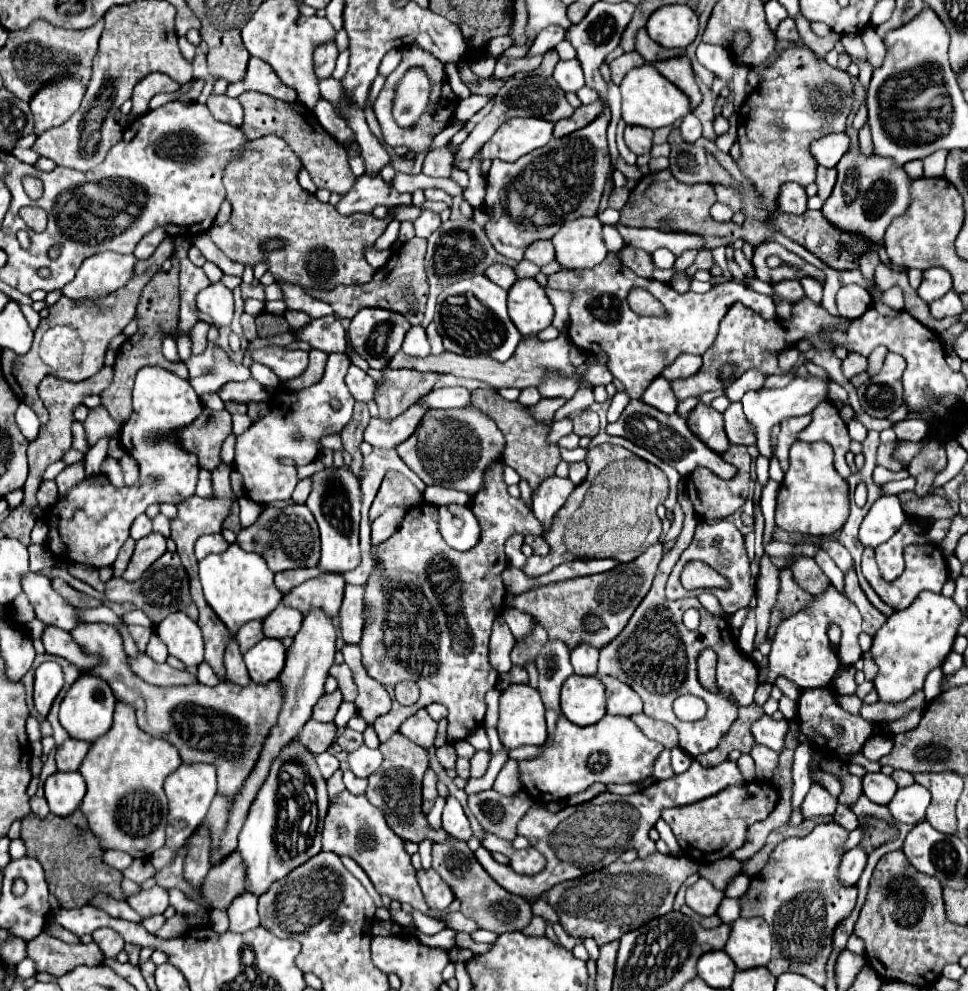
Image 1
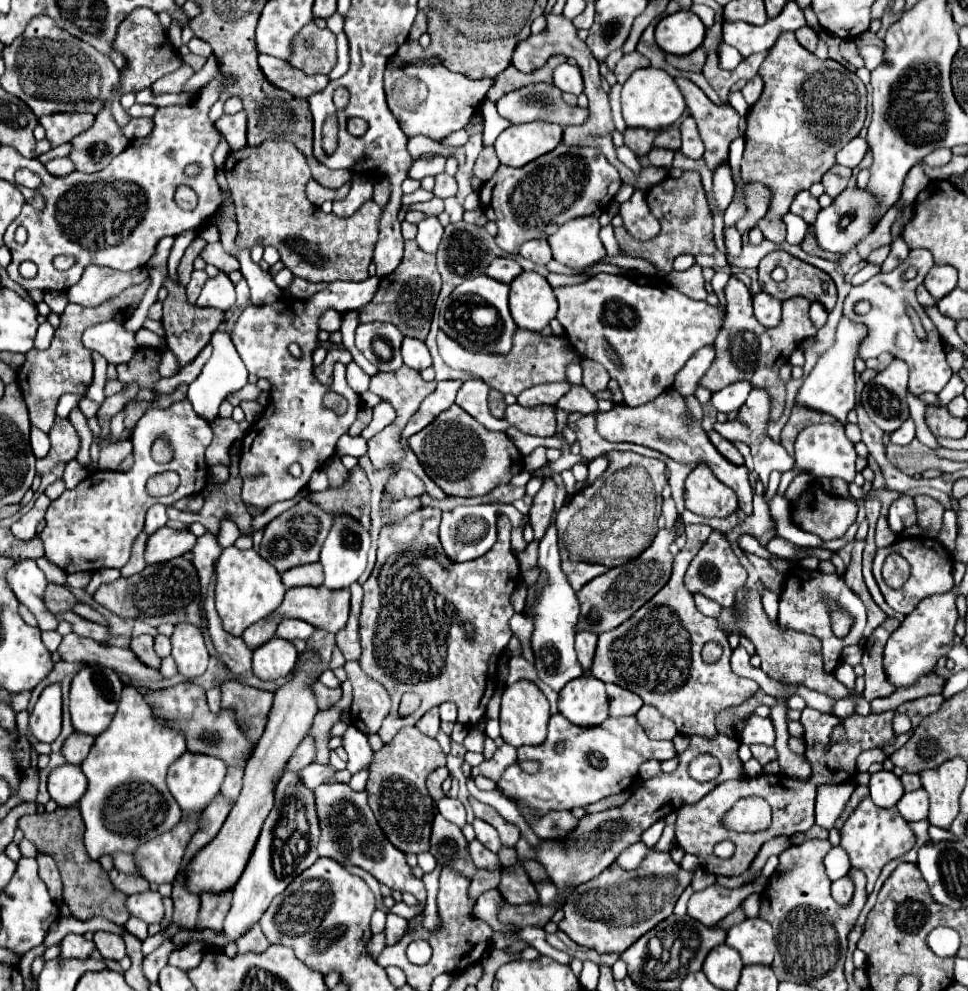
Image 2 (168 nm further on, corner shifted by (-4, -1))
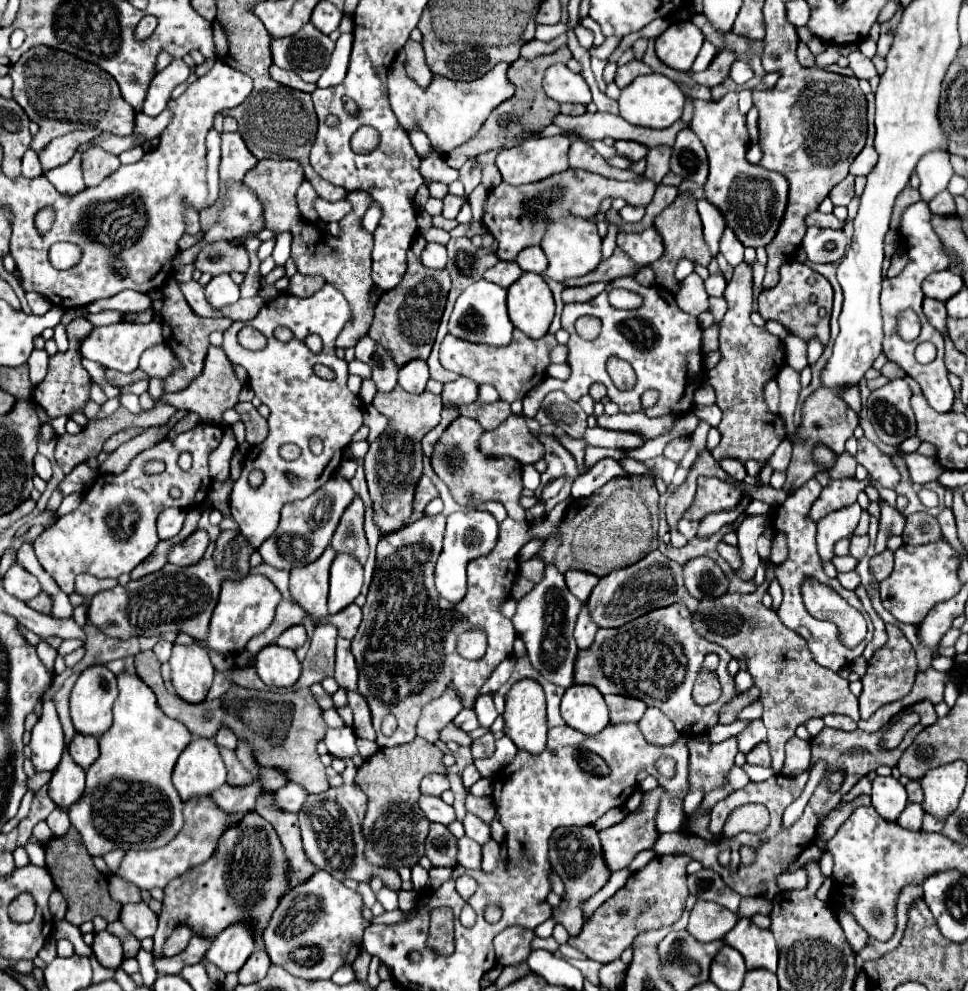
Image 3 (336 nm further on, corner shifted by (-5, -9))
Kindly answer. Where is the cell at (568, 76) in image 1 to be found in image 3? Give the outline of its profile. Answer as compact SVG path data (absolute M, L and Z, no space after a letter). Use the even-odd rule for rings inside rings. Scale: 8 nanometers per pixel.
M556 63L546 69L542 89L550 99L558 103L588 105L592 101L590 87L584 77L580 73L572 73L564 63Z

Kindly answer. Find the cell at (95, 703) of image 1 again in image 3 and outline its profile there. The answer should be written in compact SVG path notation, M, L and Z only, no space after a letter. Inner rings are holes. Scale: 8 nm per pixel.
M106 665L88 667L78 677L70 693L70 715L72 715L72 723L76 731L84 735L94 735L94 737L100 737L102 733L106 733L108 727L112 725L112 703L116 697L118 697L116 675L110 669L106 669Z

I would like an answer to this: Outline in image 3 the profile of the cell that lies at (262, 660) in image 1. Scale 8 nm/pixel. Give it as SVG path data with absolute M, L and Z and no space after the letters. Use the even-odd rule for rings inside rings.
M270 645L256 655L256 671L270 687L292 687L300 677L300 661L294 651Z

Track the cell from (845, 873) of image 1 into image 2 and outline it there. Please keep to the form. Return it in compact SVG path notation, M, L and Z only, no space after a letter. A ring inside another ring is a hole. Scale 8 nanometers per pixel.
M847 873L847 875L843 875L841 879L833 881L833 885L831 885L831 895L833 895L833 899L835 899L837 903L847 905L847 903L851 901L851 897L853 897L853 889L855 889L853 879L851 879L851 875Z

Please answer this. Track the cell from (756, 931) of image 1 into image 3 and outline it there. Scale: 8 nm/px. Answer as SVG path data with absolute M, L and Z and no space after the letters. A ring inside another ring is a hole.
M740 919L724 941L738 949L746 961L746 969L768 969L776 973L778 947L770 929L760 929L752 919Z

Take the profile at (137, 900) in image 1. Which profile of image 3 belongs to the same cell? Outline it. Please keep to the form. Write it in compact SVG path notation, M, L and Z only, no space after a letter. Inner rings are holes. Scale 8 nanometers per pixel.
M140 901L140 903L126 903L120 911L120 921L138 941L142 941L146 937L154 937L158 917L144 901Z

